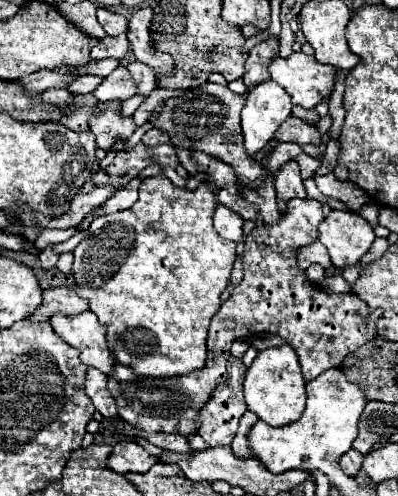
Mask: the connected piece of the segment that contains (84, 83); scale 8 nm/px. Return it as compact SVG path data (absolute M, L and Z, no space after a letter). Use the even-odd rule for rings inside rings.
M82 75L82 77L76 77L70 85L68 85L68 91L70 93L92 93L96 89L96 85L102 81L102 77L96 77L96 75Z

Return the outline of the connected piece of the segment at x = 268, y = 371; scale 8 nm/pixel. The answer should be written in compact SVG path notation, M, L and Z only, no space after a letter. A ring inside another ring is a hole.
M290 345L264 349L258 353L254 363L246 371L244 399L246 399L248 409L252 413L256 413L258 419L262 419L264 423L268 423L272 427L280 427L280 425L288 425L288 423L296 421L302 415L304 403L306 403L304 385L306 385L306 381L300 373L300 363L298 363L296 351Z

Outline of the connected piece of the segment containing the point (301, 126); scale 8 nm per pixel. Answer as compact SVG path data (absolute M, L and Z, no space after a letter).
M290 117L286 123L280 125L280 129L276 131L276 135L270 143L280 143L280 141L290 141L290 143L298 143L298 145L306 145L306 143L320 145L322 137L320 137L316 125L310 125L298 117Z

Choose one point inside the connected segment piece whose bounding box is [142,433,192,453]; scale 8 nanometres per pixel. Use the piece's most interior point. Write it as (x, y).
(178, 443)

